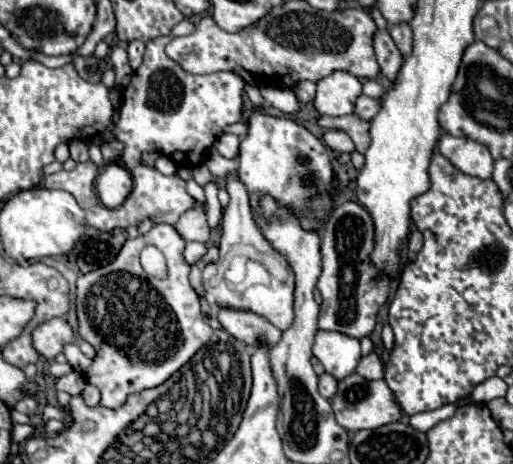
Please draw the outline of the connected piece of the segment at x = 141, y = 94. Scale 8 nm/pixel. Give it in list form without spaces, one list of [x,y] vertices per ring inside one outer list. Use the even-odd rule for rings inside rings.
[[[184,18],[168,36],[150,40],[146,44],[142,66],[134,70],[130,86],[122,92],[124,102],[114,134],[124,144],[122,164],[130,170],[140,162],[142,152],[158,152],[172,158],[176,164],[192,168],[204,160],[206,152],[222,134],[226,124],[242,120],[240,112],[244,82],[238,78],[238,74],[214,72],[196,76],[188,74],[182,66],[166,56],[166,44],[176,36],[190,34],[192,30],[194,24]]]

